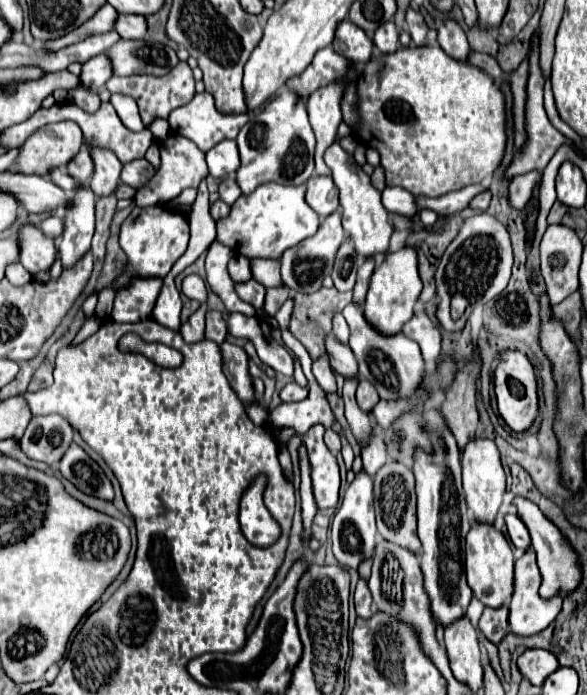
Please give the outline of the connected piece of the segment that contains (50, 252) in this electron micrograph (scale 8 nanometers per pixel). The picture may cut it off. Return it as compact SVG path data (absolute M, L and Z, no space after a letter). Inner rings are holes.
M25 225L19 231L21 239L21 265L31 273L37 275L41 271L49 271L57 259L57 247L51 237L45 237L39 227Z

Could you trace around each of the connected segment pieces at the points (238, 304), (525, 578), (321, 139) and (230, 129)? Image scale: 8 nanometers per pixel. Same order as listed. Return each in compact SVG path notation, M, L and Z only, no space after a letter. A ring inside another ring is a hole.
M211 243L207 253L207 279L211 289L223 299L223 305L229 312L239 312L246 316L256 315L255 308L247 302L242 301L233 291L233 281L227 273L227 261L231 259L233 251L221 243Z
M529 549L515 563L515 583L513 583L511 603L509 603L509 627L511 627L513 635L519 635L519 637L535 635L535 633L543 631L545 627L549 627L549 623L553 623L555 617L559 615L559 611L561 611L561 597L541 599L539 597L539 585L541 585L541 573L539 573L537 561L535 561L535 551Z
M331 83L327 87L317 89L307 99L307 111L309 121L317 137L317 149L315 149L315 173L317 175L331 175L329 167L323 161L323 155L327 147L337 139L337 127L341 123L341 95L343 85Z
M205 91L197 93L193 101L173 111L167 121L175 133L191 139L201 151L209 151L224 139L235 140L241 127L249 121L249 115L217 111L213 95Z

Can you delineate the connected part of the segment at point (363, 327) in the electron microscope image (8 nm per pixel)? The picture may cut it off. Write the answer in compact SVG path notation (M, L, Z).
M351 301L343 309L343 317L347 319L347 325L351 329L349 347L355 353L355 359L359 363L359 377L367 379L379 391L381 399L409 397L417 389L421 377L425 375L425 367L423 367L423 359L417 343L413 343L403 333L377 335L377 331L373 331L373 325L367 325L365 315L361 315L361 307L363 303Z

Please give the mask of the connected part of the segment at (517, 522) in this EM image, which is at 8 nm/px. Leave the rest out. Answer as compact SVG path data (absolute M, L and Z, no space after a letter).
M509 513L509 515L505 517L505 523L507 523L507 531L509 531L509 537L511 537L513 545L515 545L517 549L521 549L521 551L527 551L527 549L531 547L531 543L529 543L529 531L527 531L527 527L521 523L521 519L517 519L515 513Z

